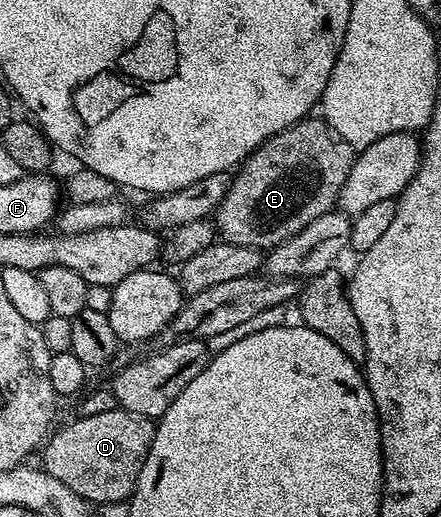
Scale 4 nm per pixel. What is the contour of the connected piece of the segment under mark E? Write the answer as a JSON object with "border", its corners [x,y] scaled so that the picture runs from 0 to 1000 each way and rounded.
{"border":[[[705,222],[646,253],[619,261],[592,277],[540,321],[537,333],[522,344],[515,373],[488,404],[483,426],[494,456],[519,470],[574,478],[590,485],[612,485],[655,462],[683,439],[701,439],[710,424],[753,410],[769,387],[769,371],[791,346],[791,323],[800,323],[807,290],[796,286],[764,253],[755,253],[739,234]]]}

